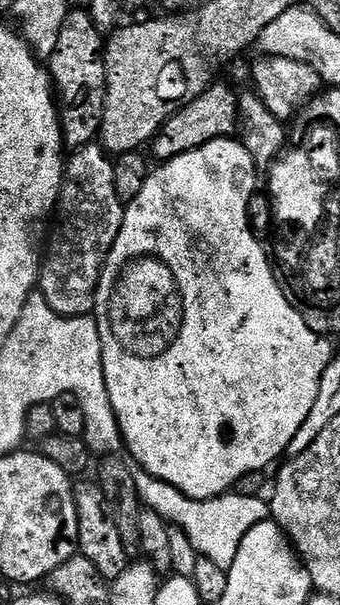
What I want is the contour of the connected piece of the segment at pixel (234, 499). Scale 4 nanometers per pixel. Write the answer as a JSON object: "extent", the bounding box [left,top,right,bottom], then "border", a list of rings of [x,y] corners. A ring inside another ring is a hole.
{"extent":[133,468,271,564],"border":[[[144,468],[134,469],[133,479],[138,499],[148,509],[154,510],[156,514],[161,515],[166,520],[172,520],[182,530],[185,530],[191,544],[198,552],[208,551],[205,549],[208,548],[209,542],[215,541],[217,534],[222,534],[226,538],[226,542],[222,544],[221,550],[209,550],[207,554],[208,558],[222,564],[228,564],[235,560],[237,543],[241,541],[241,537],[255,523],[266,521],[271,514],[271,506],[266,499],[264,502],[261,498],[248,498],[245,494],[237,494],[238,492],[230,493],[220,504],[199,498],[189,498],[179,488],[167,484],[161,478],[156,478],[154,474],[150,474]],[[221,504],[222,506],[217,506]]]}

